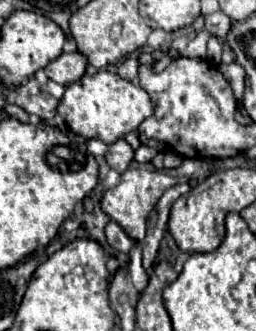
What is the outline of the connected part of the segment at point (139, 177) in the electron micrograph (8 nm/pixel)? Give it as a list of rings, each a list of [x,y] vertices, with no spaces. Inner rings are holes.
[[[184,159],[180,167],[176,169],[162,169],[158,171],[152,163],[138,163],[135,160],[130,163],[128,169],[120,175],[120,185],[106,191],[102,195],[102,211],[112,217],[124,231],[126,235],[130,235],[134,241],[142,243],[144,235],[146,235],[146,219],[150,215],[150,211],[154,209],[154,205],[158,203],[158,199],[162,197],[162,193],[178,183],[188,183],[190,179],[202,179],[208,177],[214,171],[216,161],[208,161],[208,159]]]

